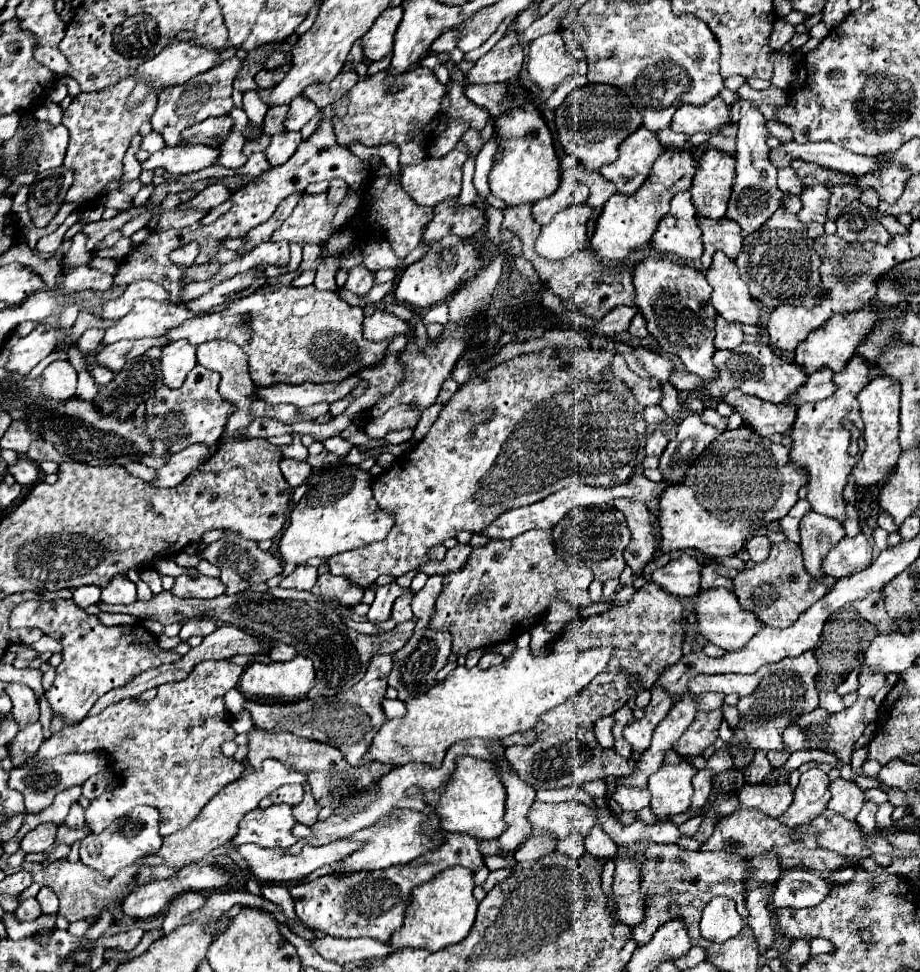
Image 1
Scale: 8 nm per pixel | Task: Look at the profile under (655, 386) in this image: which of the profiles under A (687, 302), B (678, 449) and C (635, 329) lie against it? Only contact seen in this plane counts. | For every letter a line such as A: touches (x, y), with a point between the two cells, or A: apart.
A: apart
B: apart
C: apart

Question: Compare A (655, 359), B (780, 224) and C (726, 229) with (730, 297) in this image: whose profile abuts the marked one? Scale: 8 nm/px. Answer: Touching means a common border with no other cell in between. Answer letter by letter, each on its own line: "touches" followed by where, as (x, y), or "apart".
A: apart
B: touches (745, 284)
C: touches (712, 257)

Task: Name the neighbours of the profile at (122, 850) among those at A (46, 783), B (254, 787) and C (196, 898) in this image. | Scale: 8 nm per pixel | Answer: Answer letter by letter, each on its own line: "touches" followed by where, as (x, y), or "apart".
A: apart
B: touches (160, 846)
C: apart

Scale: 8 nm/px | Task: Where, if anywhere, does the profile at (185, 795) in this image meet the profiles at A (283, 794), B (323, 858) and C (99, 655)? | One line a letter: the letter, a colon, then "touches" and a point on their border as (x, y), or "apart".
A: apart
B: apart
C: touches (77, 723)

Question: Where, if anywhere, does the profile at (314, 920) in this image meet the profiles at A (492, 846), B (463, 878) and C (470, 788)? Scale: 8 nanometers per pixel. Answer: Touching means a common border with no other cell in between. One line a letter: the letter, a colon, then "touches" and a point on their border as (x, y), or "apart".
A: touches (479, 851)
B: touches (422, 884)
C: touches (462, 833)

